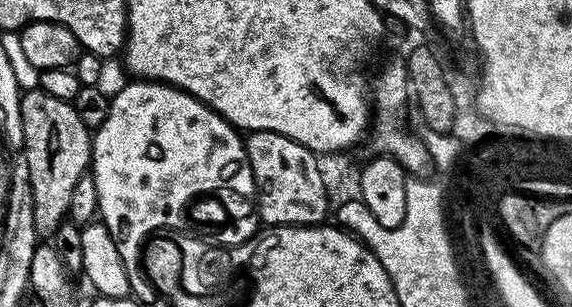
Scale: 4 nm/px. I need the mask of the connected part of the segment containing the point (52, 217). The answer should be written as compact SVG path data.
M41 88L23 92L20 100L20 140L26 148L24 164L28 169L34 196L35 231L39 235L53 235L69 214L72 191L76 191L76 183L91 168L92 133L80 121L71 102L50 95Z

